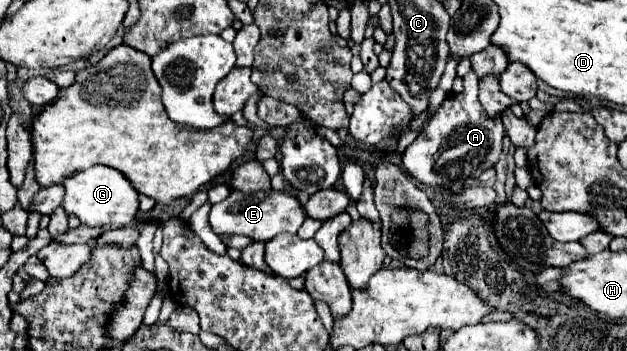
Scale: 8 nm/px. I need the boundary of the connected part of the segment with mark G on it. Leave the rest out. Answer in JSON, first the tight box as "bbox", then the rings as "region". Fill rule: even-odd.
{"bbox":[62,166,138,226],"region":[[[92,166],[82,170],[62,182],[64,186],[64,202],[62,208],[68,216],[80,218],[84,226],[128,226],[138,214],[138,192],[130,186],[130,182],[116,170],[108,166]]]}

